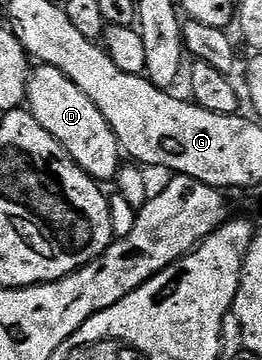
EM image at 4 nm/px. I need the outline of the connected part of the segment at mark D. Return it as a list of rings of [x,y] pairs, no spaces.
[[[38,65],[32,69],[29,77],[28,111],[33,113],[35,122],[47,130],[71,154],[71,158],[84,170],[92,180],[98,182],[116,181],[123,165],[121,144],[115,138],[111,126],[107,126],[107,118],[99,114],[95,102],[54,67]]]

